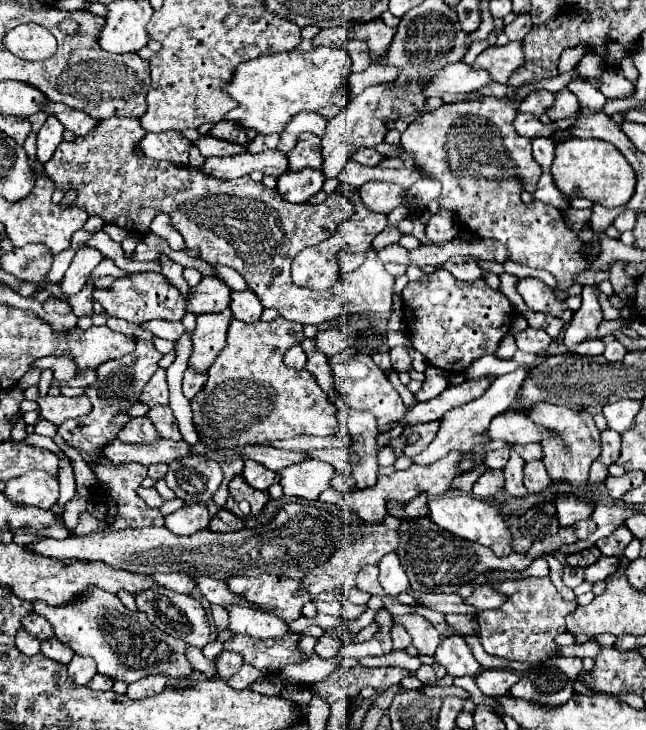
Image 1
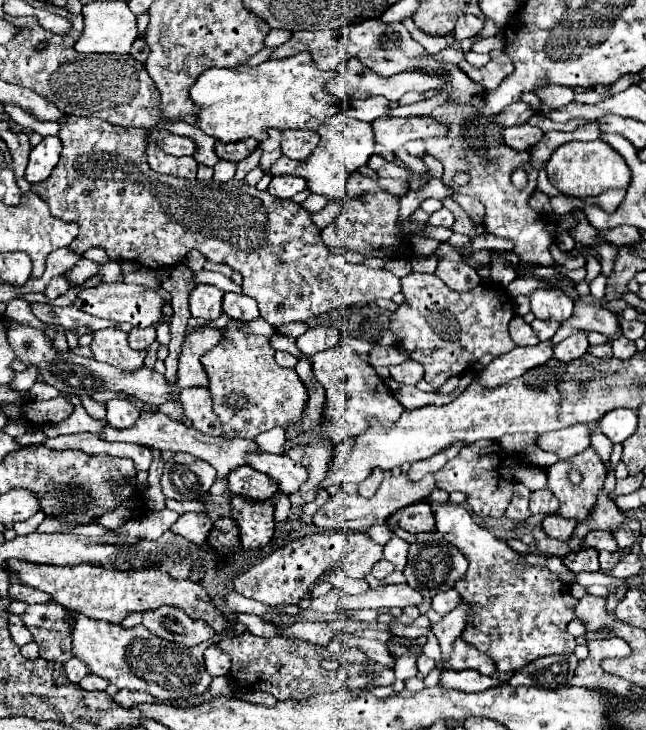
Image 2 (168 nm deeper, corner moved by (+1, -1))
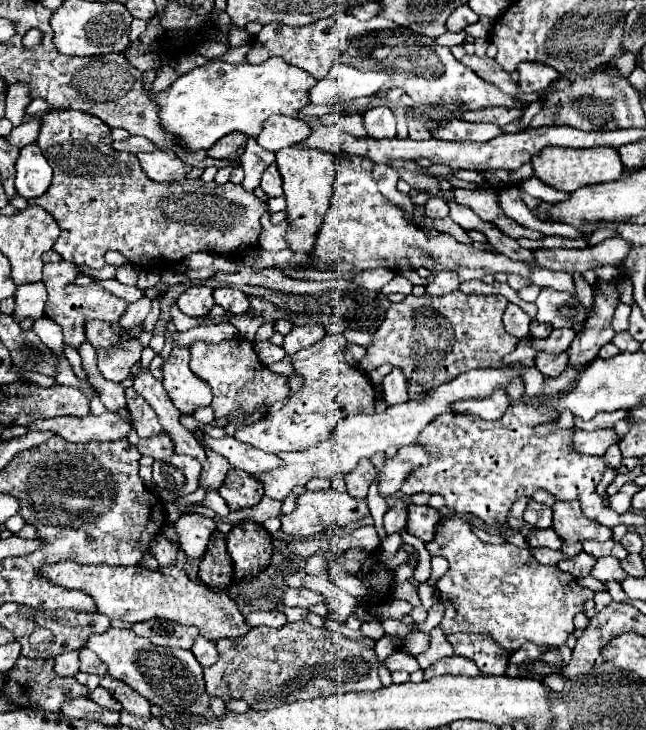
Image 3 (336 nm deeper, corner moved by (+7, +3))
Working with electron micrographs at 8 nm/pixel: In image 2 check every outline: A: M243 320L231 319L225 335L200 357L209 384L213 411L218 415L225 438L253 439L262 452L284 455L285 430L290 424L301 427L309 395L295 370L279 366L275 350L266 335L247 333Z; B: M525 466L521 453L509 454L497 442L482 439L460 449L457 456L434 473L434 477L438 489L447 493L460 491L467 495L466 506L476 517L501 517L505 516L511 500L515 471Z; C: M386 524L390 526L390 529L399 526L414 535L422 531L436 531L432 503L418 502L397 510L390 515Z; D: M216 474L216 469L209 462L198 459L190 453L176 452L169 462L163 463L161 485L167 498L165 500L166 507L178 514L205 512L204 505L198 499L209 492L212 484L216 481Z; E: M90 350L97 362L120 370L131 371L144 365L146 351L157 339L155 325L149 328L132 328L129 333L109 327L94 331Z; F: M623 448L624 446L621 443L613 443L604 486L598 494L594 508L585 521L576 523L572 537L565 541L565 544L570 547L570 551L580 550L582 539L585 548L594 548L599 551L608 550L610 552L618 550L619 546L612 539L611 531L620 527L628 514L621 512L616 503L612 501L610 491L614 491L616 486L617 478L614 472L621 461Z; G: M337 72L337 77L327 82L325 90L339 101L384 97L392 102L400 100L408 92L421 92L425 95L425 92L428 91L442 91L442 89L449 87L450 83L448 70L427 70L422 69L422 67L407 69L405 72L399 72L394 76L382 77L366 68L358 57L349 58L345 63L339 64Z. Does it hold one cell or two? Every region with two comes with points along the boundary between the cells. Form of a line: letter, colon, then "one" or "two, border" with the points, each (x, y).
A: two, border (284, 430), (278, 425), (259, 433), (253, 439)
B: one
C: one
D: two, border (167, 498), (182, 500), (197, 500)
E: two, border (128, 333), (128, 344), (134, 349), (145, 351)
F: two, border (610, 531), (595, 528), (582, 538)
G: one

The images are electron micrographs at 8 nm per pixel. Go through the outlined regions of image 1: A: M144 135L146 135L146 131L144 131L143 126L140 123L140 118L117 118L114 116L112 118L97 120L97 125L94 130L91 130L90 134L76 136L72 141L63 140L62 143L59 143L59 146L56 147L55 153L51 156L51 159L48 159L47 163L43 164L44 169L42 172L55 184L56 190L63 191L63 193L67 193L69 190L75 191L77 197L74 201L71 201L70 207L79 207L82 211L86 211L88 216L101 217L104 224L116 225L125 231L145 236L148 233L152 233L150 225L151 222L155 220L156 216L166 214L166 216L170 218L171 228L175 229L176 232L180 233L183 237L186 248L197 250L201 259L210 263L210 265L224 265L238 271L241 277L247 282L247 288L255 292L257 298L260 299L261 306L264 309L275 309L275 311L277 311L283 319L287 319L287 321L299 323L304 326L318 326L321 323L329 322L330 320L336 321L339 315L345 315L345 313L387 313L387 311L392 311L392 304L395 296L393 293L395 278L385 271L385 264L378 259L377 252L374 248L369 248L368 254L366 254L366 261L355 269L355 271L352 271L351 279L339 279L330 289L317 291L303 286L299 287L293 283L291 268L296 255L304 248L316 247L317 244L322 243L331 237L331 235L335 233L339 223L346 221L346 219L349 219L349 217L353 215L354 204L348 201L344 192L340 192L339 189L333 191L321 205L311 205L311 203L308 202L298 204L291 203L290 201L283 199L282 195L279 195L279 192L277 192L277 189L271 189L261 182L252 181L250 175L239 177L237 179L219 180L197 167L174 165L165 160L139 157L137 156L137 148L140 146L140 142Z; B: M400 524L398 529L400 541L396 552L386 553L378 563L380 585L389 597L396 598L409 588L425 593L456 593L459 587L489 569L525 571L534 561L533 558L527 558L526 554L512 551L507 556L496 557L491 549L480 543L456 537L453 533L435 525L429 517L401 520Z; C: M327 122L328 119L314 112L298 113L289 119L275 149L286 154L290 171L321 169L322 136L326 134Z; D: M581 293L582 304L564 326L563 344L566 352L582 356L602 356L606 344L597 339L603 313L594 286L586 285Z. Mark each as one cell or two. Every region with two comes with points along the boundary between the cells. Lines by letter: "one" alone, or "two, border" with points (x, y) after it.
A: one
B: two, border (396, 552), (404, 570), (410, 587)
C: two, border (321, 137), (307, 131), (303, 132), (296, 139), (296, 143), (288, 151), (288, 154)
D: two, border (596, 339), (580, 342), (573, 349), (574, 352)

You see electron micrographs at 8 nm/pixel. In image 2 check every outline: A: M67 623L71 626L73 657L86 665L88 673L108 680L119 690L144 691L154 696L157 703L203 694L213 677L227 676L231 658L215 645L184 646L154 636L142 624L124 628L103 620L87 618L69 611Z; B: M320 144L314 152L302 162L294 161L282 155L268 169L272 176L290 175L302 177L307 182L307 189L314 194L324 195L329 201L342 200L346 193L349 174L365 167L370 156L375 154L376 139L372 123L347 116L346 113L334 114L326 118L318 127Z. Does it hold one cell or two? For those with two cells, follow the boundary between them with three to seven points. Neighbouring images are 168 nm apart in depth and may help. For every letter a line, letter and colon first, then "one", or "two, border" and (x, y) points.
A: two, border (209, 645), (203, 652), (203, 660), (206, 671), (212, 677)
B: one

